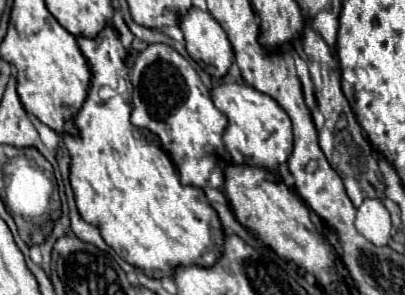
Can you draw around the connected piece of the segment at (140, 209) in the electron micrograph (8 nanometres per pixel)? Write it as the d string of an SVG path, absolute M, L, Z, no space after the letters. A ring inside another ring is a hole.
M106 27L96 39L78 39L80 51L92 67L92 87L76 115L78 137L64 135L64 143L70 153L70 183L76 195L76 205L80 215L94 225L100 225L104 241L130 265L140 269L150 279L172 279L174 265L200 265L212 267L220 259L220 247L224 247L224 227L216 209L210 205L202 189L182 187L178 171L172 159L152 143L152 133L138 129L130 123L132 111L132 83L130 71L124 63L126 49L120 43L114 27ZM102 91L110 91L110 97L104 99Z

